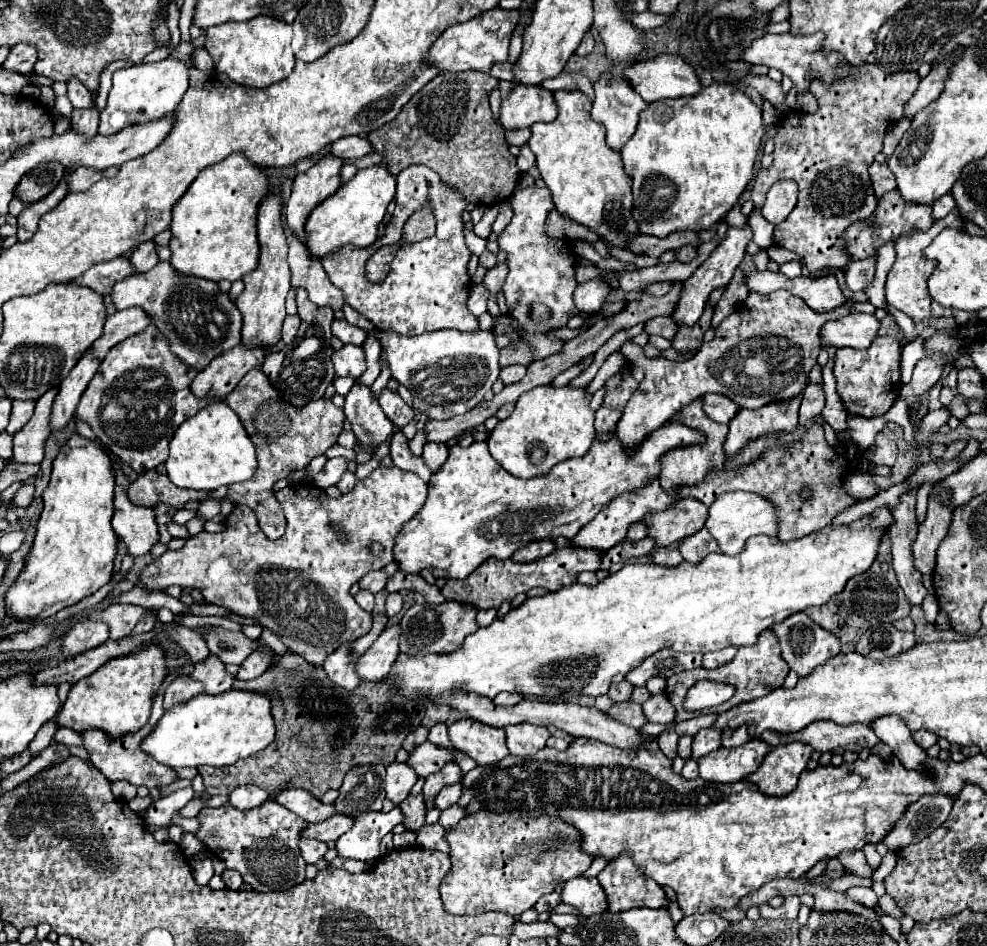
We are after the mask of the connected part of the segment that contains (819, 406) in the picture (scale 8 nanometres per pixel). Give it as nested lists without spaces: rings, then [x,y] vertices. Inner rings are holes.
[[[808,383],[804,389],[802,405],[800,405],[800,423],[806,419],[818,417],[826,405],[826,395],[824,395],[824,385],[822,383]]]

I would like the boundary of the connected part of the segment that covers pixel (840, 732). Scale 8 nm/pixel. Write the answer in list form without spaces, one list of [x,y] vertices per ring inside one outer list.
[[[818,721],[790,735],[780,735],[778,731],[766,731],[766,735],[762,735],[762,741],[770,743],[772,747],[800,741],[800,743],[808,743],[812,749],[820,753],[838,751],[838,749],[860,753],[862,749],[872,749],[878,743],[878,737],[868,725],[862,725],[862,723],[844,727],[832,721]]]

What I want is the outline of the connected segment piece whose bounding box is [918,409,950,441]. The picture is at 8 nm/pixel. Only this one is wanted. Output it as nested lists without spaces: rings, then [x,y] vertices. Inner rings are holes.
[[[938,409],[938,411],[930,411],[924,419],[922,419],[922,425],[920,425],[920,431],[918,431],[918,439],[924,441],[928,435],[936,433],[950,417],[950,411],[948,409]]]

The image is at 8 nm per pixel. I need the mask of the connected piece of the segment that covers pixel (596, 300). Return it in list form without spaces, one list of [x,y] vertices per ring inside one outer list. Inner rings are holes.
[[[594,277],[584,283],[578,283],[578,287],[574,291],[574,303],[584,313],[596,313],[604,305],[606,295],[610,291],[612,291],[612,287],[606,281],[602,281],[600,277]]]

